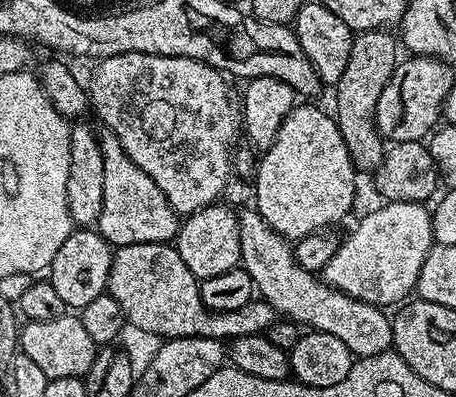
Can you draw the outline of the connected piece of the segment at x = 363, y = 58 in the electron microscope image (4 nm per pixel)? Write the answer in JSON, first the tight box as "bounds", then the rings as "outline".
{"bounds":[335,30,399,173],"outline":[[[392,30],[356,32],[351,45],[351,57],[347,61],[347,69],[343,69],[343,77],[339,77],[339,81],[335,84],[337,128],[339,133],[343,133],[343,141],[347,145],[347,153],[353,166],[361,173],[376,171],[385,156],[387,143],[377,132],[373,110],[375,105],[379,105],[379,93],[383,93],[383,85],[391,81],[391,73],[395,73],[397,68],[399,62],[397,47],[399,51],[399,43]]]}

